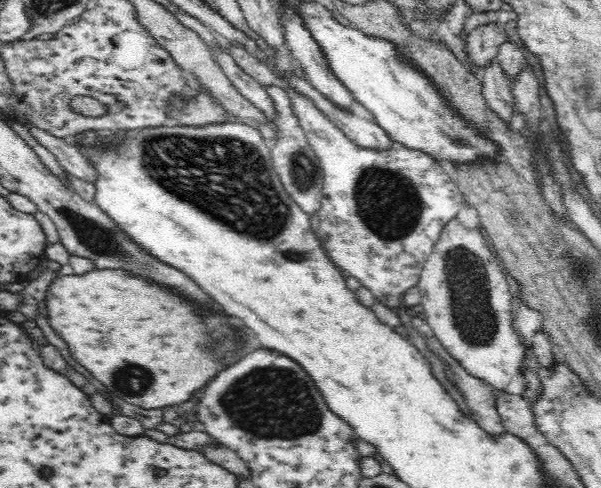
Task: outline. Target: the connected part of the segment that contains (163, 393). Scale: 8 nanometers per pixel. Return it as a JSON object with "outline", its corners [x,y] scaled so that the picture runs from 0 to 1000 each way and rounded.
{"outline":[[[156,543],[151,553],[145,553],[138,561],[95,561],[85,572],[73,615],[77,615],[83,668],[113,705],[121,734],[176,791],[180,807],[196,809],[208,822],[238,836],[271,836],[313,820],[321,809],[323,799],[329,797],[354,764],[371,758],[371,746],[378,748],[384,734],[391,734],[404,713],[411,713],[411,701],[401,689],[398,672],[388,668],[381,660],[381,652],[364,631],[358,631],[348,619],[328,619],[324,611],[301,598],[295,586],[268,582],[255,570],[238,566],[238,559],[228,561],[221,551],[211,551],[211,547]]]}

